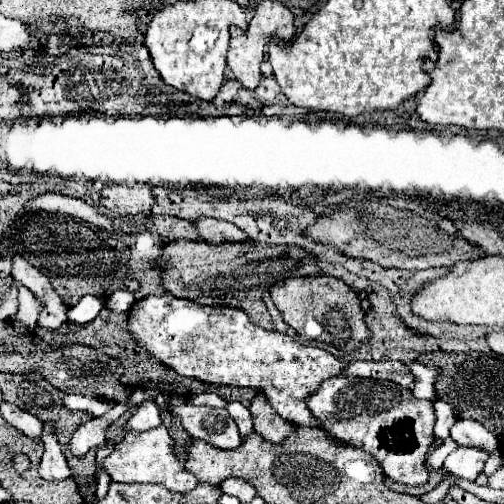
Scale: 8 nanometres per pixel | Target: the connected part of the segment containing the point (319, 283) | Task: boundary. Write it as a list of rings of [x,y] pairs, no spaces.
[[[304,276],[286,278],[270,290],[274,306],[280,310],[286,324],[290,324],[300,336],[334,344],[340,350],[352,352],[364,340],[370,338],[370,330],[364,324],[364,310],[358,294],[334,276]]]

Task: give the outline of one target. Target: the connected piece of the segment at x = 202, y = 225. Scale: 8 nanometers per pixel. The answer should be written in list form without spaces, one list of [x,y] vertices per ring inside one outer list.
[[[202,216],[194,222],[194,228],[198,230],[202,240],[214,242],[214,244],[216,242],[244,242],[244,240],[248,240],[248,236],[238,226],[234,226],[232,222],[226,222],[226,220],[218,220],[218,218]]]

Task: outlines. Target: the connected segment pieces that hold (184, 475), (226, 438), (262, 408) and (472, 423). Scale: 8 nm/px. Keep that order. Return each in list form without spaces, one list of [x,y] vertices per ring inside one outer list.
[[[164,426],[146,430],[146,432],[130,430],[124,436],[124,440],[114,446],[114,452],[104,460],[104,468],[108,470],[108,474],[114,482],[128,482],[128,484],[158,482],[164,488],[168,488],[170,492],[188,492],[198,484],[196,476],[192,476],[186,470],[184,462],[174,452],[174,440]]]
[[[182,404],[172,408],[176,416],[180,416],[184,430],[198,440],[204,440],[216,448],[232,450],[242,444],[238,434],[238,426],[234,418],[224,408],[208,408],[208,406],[194,406]]]
[[[256,394],[256,398],[250,404],[252,420],[254,420],[254,430],[262,436],[268,438],[270,442],[282,442],[286,436],[294,434],[296,426],[286,422],[276,414],[276,410],[270,408],[268,398],[264,394]]]
[[[456,420],[450,430],[450,436],[458,446],[478,446],[484,450],[488,448],[488,452],[494,452],[498,448],[496,436],[490,434],[476,420]]]

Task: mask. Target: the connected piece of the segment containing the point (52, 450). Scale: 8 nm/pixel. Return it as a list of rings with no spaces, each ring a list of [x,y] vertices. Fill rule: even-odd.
[[[44,422],[44,456],[40,462],[40,476],[44,476],[44,480],[62,480],[66,476],[72,476],[64,452],[60,448],[60,444],[56,442],[56,432],[54,432],[54,422]]]

